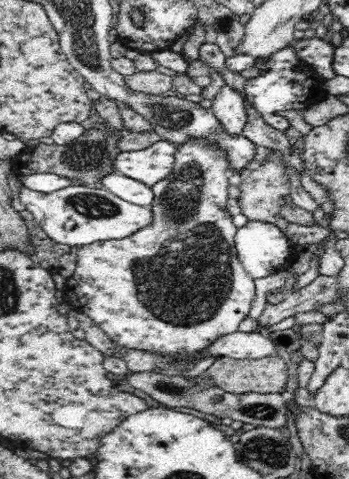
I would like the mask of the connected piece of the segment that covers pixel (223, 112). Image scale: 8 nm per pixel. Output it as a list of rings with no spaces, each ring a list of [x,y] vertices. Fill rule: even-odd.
[[[226,85],[212,100],[211,109],[228,135],[243,133],[243,127],[248,121],[244,100],[245,98],[242,98],[237,90]]]

